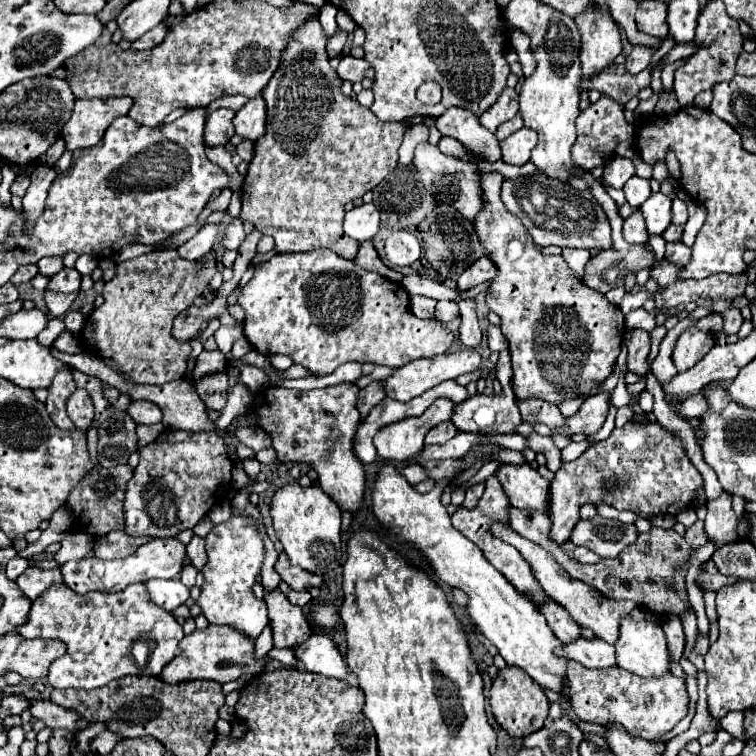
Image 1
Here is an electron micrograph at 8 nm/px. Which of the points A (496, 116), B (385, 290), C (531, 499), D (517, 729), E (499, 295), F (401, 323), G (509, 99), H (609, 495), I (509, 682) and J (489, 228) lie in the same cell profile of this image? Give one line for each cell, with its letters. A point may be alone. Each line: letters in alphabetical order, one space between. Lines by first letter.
A G
B F
C
D I
E J
H

